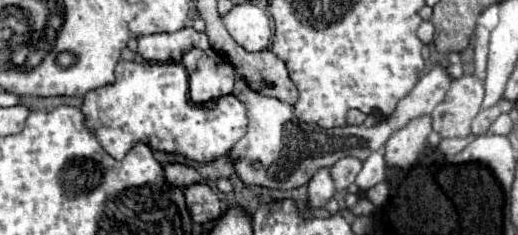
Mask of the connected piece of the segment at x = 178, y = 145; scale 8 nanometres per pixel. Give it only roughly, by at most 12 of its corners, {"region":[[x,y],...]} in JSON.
{"region":[[120,60],[80,106],[122,160],[138,142],[194,162],[248,130],[224,94],[190,102],[182,64]]}

